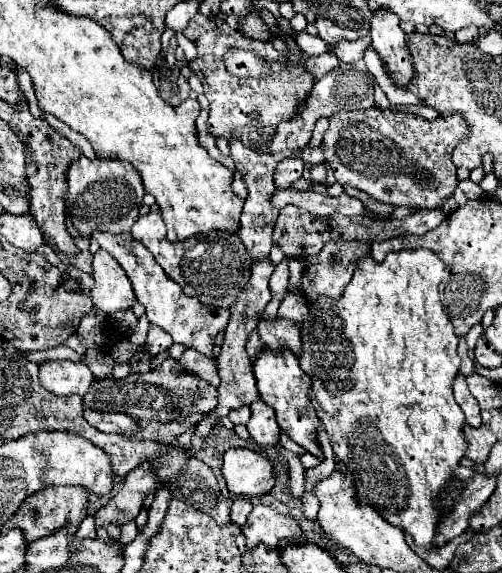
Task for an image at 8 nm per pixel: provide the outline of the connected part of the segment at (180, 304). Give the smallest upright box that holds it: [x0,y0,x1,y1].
[89,231,229,357]

